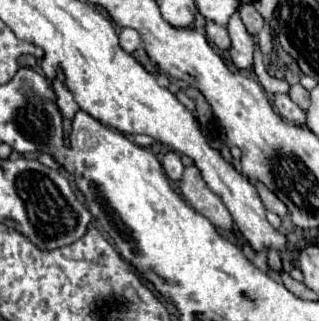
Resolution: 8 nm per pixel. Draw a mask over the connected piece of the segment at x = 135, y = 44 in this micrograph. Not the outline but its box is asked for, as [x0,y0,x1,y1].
[119,29,141,53]

